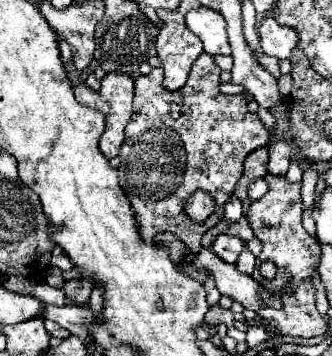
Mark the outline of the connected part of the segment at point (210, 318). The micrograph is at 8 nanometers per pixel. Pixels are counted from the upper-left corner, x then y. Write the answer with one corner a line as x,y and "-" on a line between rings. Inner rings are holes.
219,305
209,307
209,311
207,311
207,315
205,315
205,323
211,325
211,327
215,327
215,325
219,325
219,323
225,323
227,327
231,327
231,325
233,325
233,313
231,313
229,309
219,307

